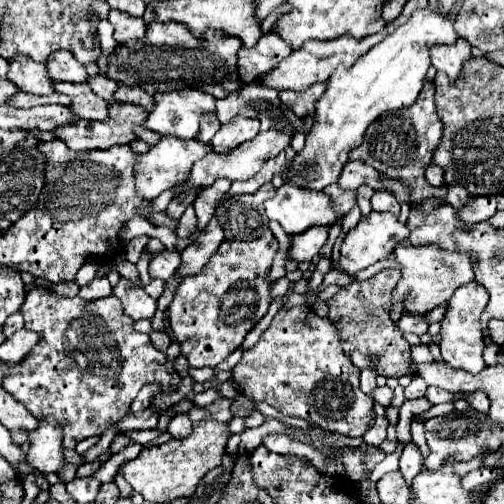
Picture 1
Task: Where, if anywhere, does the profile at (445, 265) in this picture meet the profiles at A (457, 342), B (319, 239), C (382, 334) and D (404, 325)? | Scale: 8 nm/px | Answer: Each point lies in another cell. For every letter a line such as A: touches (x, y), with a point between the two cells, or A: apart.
A: touches (457, 288)
B: apart
C: touches (393, 287)
D: touches (413, 314)

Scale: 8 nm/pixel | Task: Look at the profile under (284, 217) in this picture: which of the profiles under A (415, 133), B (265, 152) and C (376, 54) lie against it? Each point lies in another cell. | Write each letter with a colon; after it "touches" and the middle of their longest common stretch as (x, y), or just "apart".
A: apart
B: apart
C: touches (303, 187)

